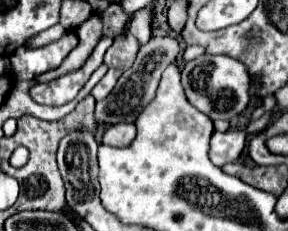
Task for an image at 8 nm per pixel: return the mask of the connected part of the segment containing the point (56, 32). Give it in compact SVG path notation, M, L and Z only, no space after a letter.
M56 24L56 26L52 26L52 28L40 32L38 36L34 36L26 46L46 46L46 44L52 44L52 42L60 40L60 38L64 36L64 32L66 32L66 30L64 30L60 24Z

